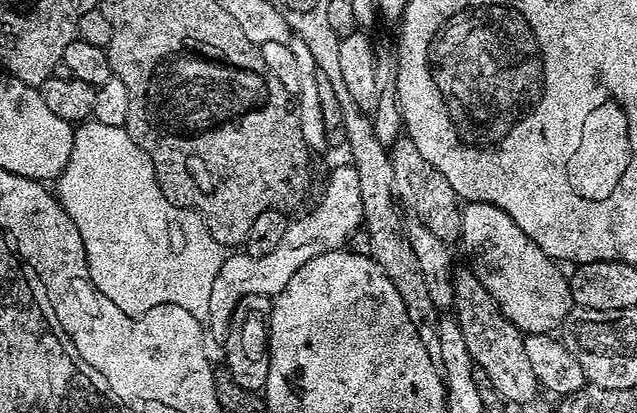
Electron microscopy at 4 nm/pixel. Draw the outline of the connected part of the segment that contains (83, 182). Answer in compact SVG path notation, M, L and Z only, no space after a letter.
M95 119L78 123L73 134L71 156L67 158L65 169L55 181L55 195L60 200L63 210L67 210L71 222L75 222L75 226L79 230L79 238L83 238L83 250L87 258L91 282L104 296L111 298L111 302L115 302L115 306L119 306L119 310L123 310L123 314L139 317L155 306L174 304L175 306L183 306L183 310L187 310L190 314L195 314L197 320L208 321L207 302L211 298L211 285L215 283L215 274L219 274L219 266L225 261L226 253L221 244L215 242L215 238L211 238L211 234L199 213L191 208L180 208L178 204L171 203L162 194L149 156L129 137L129 133L124 128L103 126L103 122Z

